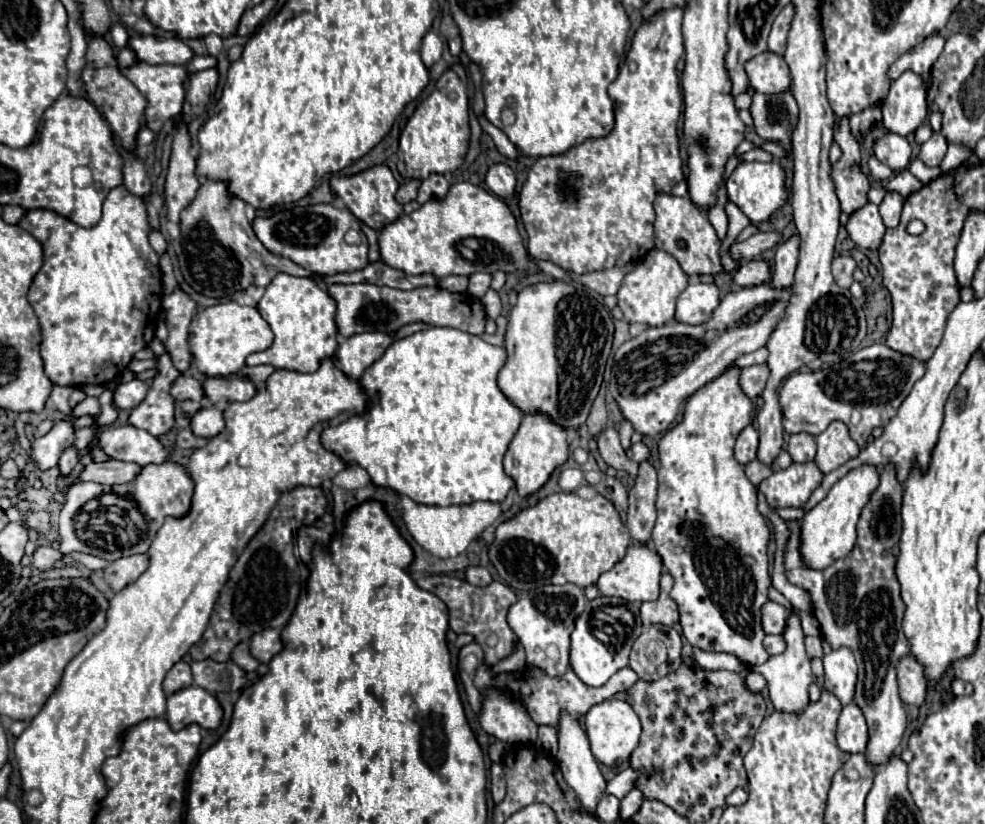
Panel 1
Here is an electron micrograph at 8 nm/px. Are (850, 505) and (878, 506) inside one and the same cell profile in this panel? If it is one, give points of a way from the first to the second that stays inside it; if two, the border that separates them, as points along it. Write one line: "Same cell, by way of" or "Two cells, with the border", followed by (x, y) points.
Two cells, with the border (855, 545), (857, 538), (856, 526), (859, 522), (861, 511), (871, 500), (871, 495), (873, 495), (875, 489), (879, 487), (879, 469)

